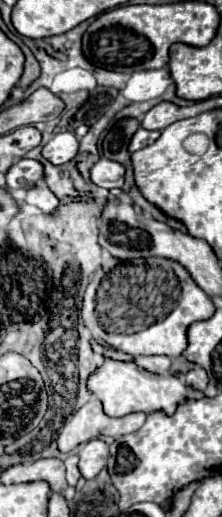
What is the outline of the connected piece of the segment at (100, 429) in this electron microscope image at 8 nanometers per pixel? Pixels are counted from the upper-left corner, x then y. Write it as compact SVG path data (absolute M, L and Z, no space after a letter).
M91 398L71 418L65 420L57 438L59 450L71 452L75 446L89 442L91 438L97 436L123 436L135 432L143 426L145 418L147 418L145 412L133 412L121 418L109 418L105 416L101 402L97 398Z

